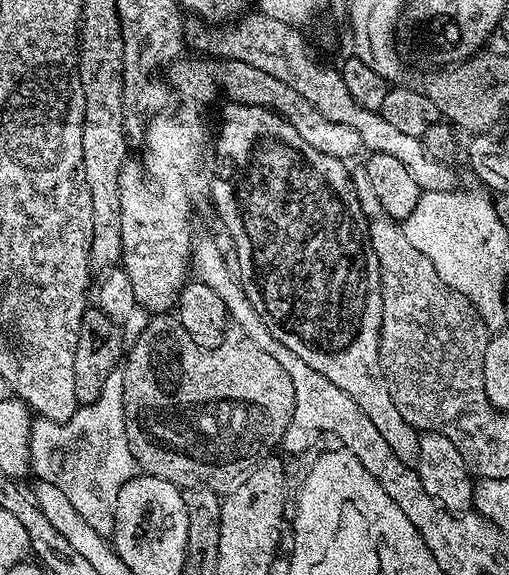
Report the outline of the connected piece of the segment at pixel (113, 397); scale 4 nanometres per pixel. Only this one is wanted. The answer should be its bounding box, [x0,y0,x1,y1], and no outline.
[30,371,138,537]

